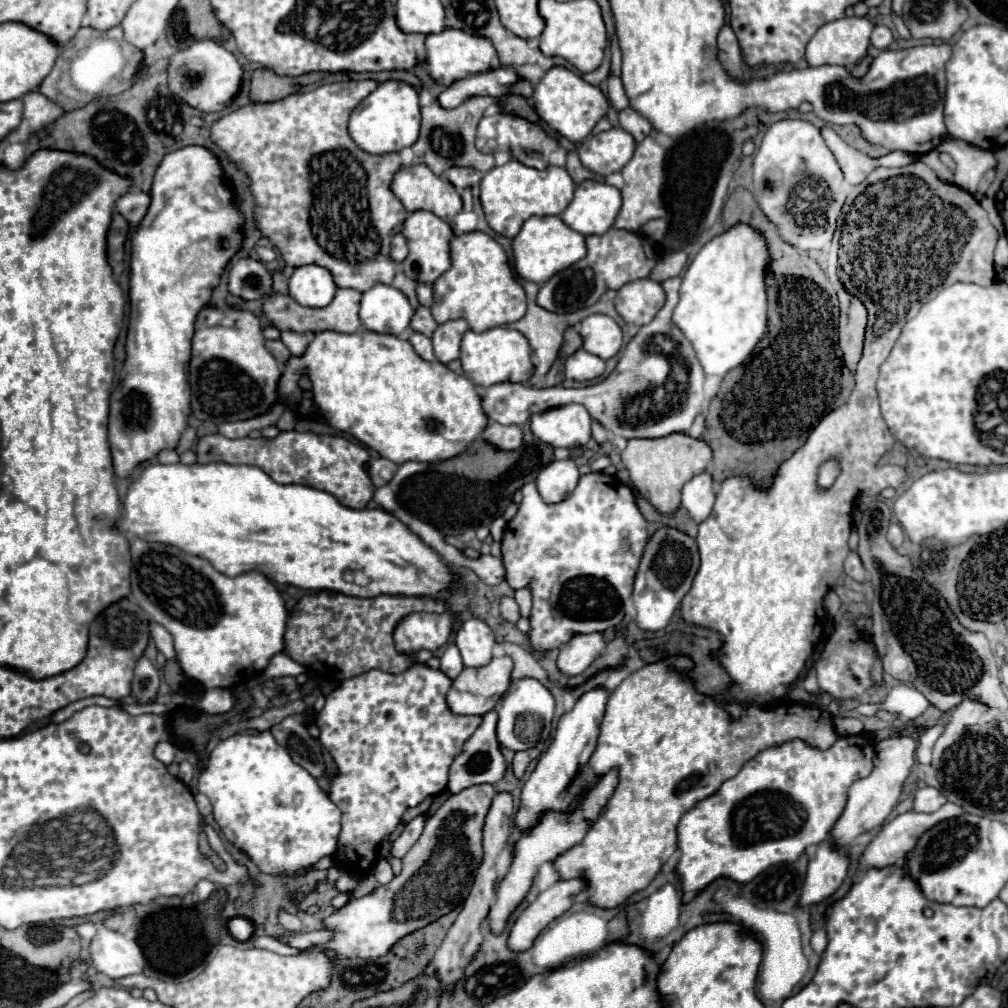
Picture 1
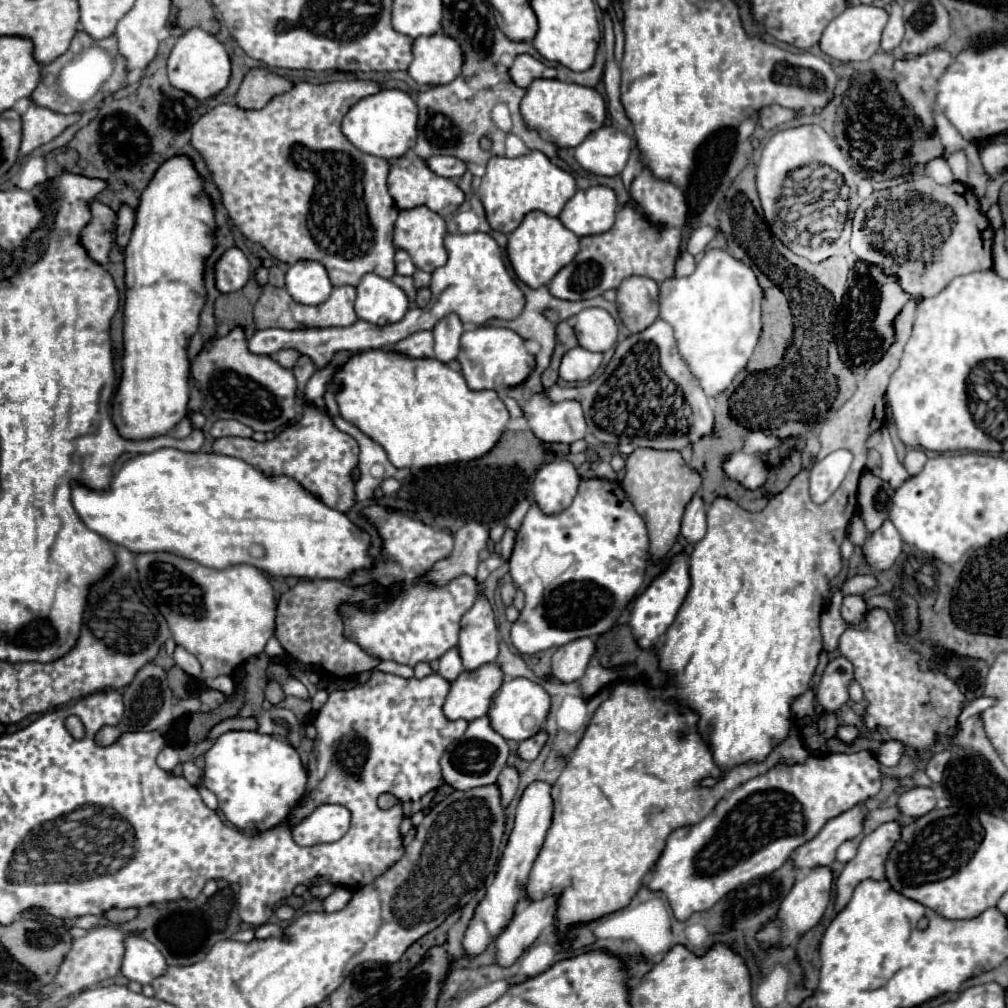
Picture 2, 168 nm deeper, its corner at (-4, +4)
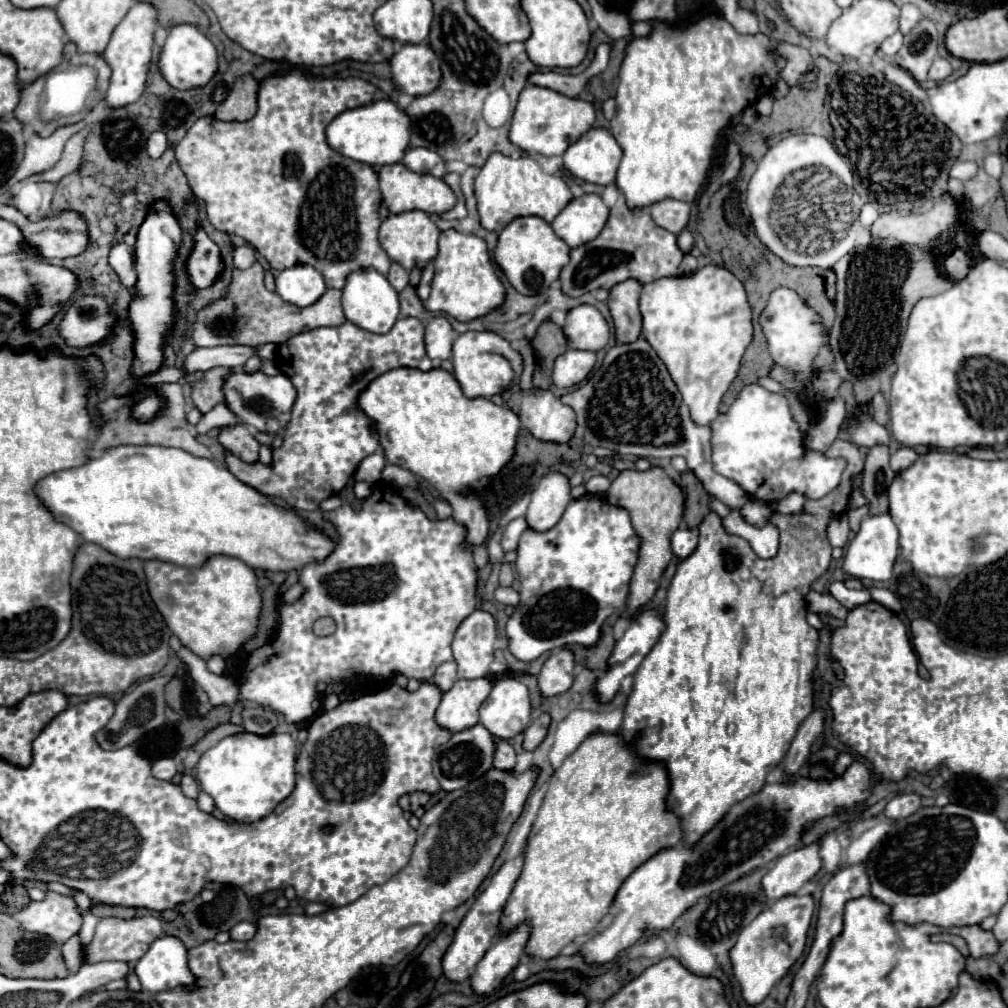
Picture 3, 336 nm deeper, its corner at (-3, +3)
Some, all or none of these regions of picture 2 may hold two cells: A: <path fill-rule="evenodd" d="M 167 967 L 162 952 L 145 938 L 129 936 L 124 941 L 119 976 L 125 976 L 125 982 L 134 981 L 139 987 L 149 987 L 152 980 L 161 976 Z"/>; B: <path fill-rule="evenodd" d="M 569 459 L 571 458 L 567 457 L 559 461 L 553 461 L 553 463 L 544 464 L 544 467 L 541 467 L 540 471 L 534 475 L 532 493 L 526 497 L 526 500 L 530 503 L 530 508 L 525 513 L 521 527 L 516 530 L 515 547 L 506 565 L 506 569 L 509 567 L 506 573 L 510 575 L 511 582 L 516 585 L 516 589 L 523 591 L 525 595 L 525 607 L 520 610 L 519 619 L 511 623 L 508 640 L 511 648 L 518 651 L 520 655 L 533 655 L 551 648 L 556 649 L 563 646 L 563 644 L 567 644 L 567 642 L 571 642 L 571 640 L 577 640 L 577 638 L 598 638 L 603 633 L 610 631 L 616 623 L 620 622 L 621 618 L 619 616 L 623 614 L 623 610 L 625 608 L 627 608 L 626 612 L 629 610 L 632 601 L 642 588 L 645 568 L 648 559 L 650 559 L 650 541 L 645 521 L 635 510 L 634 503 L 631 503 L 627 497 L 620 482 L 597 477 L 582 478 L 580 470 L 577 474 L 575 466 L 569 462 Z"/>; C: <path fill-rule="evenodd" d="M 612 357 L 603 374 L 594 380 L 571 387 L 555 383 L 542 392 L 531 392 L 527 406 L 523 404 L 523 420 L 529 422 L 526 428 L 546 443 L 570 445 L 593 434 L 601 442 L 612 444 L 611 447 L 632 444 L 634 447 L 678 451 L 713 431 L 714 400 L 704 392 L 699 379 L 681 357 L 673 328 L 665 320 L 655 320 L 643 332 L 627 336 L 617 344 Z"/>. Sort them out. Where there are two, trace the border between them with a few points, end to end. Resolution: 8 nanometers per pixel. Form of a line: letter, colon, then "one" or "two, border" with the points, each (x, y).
A: one
B: two, border (582, 478), (578, 482), (571, 503), (556, 513), (545, 513), (534, 502), (532, 492)
C: two, border (542, 391), (552, 401), (576, 399), (582, 407), (588, 433)

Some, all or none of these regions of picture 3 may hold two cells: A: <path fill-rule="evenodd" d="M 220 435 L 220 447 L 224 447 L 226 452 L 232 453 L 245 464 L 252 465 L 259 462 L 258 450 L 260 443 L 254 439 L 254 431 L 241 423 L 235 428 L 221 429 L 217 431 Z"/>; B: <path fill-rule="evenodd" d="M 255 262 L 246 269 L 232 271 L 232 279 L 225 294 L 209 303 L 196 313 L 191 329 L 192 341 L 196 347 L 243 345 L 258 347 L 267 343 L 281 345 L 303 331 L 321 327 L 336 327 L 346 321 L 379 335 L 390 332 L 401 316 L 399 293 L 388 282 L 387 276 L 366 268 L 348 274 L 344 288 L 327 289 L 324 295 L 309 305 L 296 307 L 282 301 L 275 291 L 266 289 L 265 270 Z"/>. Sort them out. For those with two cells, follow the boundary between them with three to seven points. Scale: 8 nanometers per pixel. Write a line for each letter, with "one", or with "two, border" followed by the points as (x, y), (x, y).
A: one
B: two, border (341, 290), (340, 304), (343, 316), (347, 320)

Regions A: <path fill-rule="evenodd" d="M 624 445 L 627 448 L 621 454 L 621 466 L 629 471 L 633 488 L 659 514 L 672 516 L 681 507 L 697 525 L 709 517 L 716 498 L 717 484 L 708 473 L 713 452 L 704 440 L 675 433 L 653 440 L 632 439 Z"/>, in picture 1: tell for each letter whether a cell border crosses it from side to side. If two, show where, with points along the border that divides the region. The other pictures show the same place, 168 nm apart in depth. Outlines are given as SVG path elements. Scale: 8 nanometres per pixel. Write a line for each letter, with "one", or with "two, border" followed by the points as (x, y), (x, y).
A: two, border (707, 471), (705, 470), (695, 475), (682, 488), (680, 506)

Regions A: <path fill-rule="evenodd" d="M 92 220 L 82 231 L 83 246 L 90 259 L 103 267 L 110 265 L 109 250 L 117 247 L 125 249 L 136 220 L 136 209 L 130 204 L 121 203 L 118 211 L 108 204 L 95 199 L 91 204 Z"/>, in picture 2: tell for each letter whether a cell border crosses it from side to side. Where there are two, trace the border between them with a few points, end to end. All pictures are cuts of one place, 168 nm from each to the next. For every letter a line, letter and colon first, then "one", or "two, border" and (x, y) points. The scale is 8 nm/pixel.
A: two, border (118, 211), (113, 234), (115, 245)

